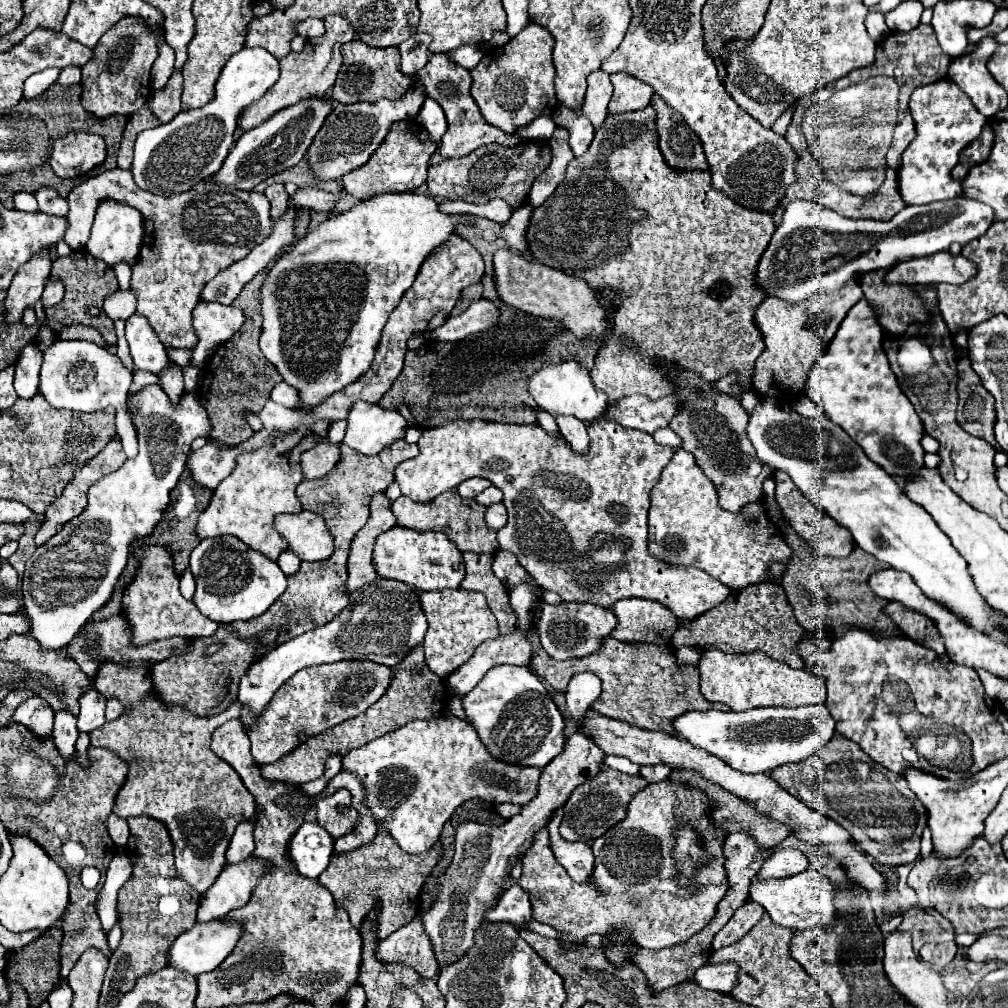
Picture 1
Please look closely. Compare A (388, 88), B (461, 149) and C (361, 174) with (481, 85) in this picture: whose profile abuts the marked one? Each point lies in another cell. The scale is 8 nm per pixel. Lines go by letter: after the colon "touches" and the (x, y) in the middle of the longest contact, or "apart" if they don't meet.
A: apart
B: touches (480, 111)
C: apart

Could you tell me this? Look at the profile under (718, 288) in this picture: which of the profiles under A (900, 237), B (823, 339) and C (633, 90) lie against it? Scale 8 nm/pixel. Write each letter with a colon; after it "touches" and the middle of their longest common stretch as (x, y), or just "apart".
A: touches (759, 262)
B: touches (761, 335)
C: touches (629, 110)

